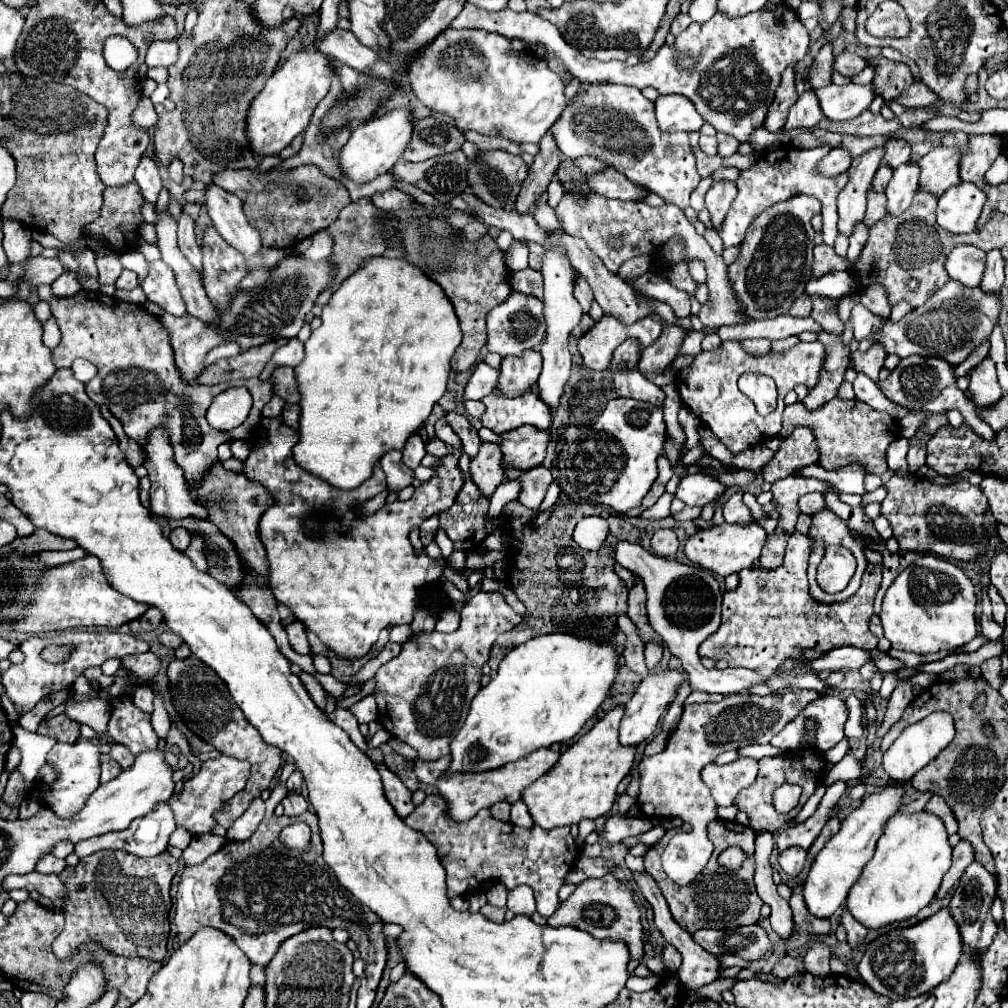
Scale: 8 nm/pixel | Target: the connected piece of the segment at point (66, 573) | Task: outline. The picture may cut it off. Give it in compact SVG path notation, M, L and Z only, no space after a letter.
M87 555L67 565L53 567L45 573L41 581L41 593L33 607L17 617L15 629L23 633L43 633L55 629L75 629L75 627L111 627L117 629L133 619L139 619L149 605L137 603L123 593L115 591L105 577L101 559Z

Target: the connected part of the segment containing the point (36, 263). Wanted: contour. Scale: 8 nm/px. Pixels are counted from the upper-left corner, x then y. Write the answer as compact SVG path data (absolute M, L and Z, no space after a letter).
M37 255L25 261L25 281L33 285L43 285L43 283L51 285L63 271L65 269L59 263L59 259L45 259Z

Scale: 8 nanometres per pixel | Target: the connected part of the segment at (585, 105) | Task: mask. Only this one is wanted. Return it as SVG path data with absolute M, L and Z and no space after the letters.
M611 83L591 85L585 97L575 99L573 105L561 113L559 123L555 123L551 131L555 133L563 157L575 159L591 155L623 173L633 185L657 193L665 203L677 205L681 211L689 207L689 195L701 181L687 133L661 133L655 121L653 103L643 97L637 87Z

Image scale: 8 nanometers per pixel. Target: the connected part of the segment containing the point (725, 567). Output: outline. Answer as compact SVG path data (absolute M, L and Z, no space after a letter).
M721 523L721 525L715 525L711 529L701 529L695 535L691 535L685 543L685 555L689 557L693 565L709 569L721 577L727 577L731 573L739 573L741 569L753 567L753 563L761 555L765 539L767 539L767 531L759 523L747 523L747 525Z

